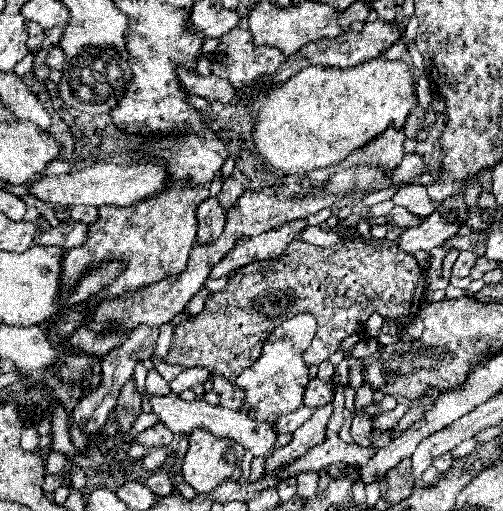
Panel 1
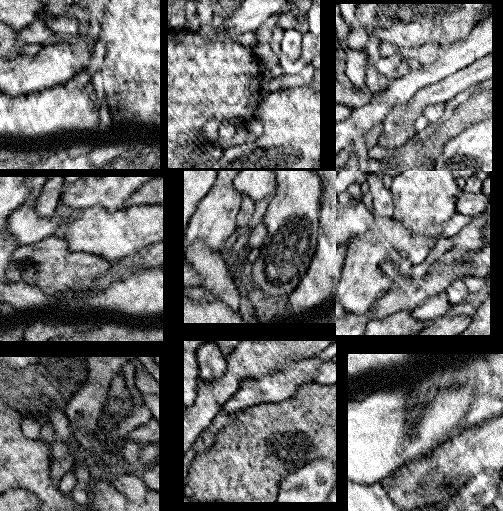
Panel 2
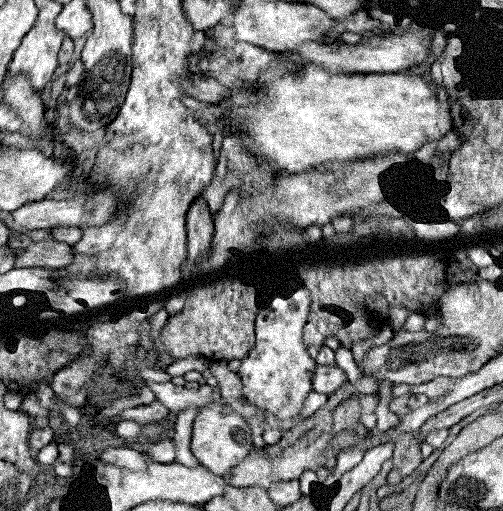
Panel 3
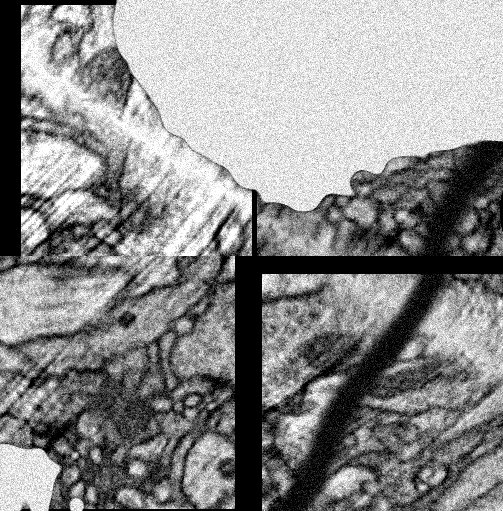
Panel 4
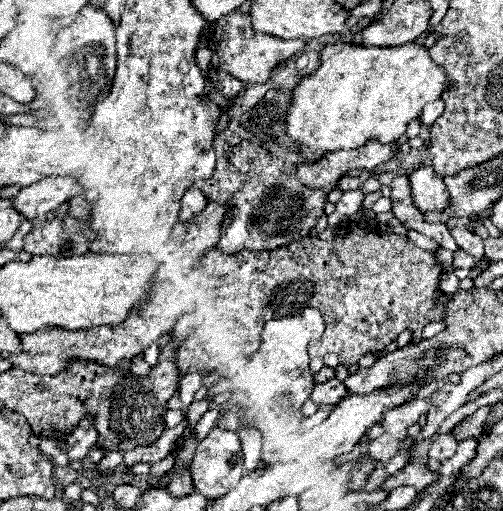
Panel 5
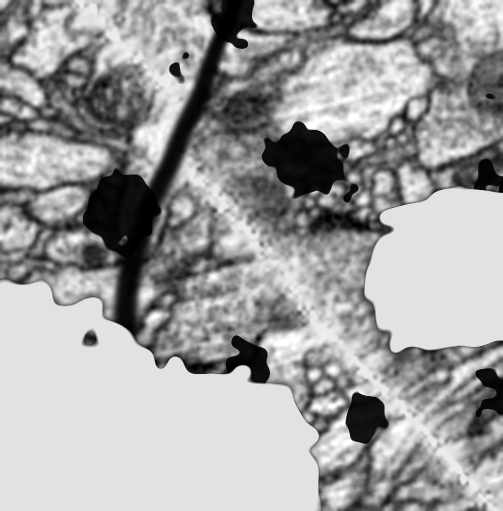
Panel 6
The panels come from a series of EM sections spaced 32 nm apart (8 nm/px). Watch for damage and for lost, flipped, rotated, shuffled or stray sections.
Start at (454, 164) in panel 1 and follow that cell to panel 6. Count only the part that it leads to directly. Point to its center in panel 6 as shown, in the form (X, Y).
(497, 39)

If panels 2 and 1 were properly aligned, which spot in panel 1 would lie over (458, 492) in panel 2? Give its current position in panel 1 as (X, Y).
(115, 346)

